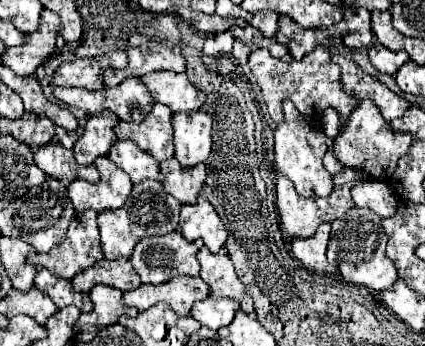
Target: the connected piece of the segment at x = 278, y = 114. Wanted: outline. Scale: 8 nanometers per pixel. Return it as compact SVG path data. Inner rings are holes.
M315 47L313 53L307 53L303 59L275 59L265 49L255 49L249 57L249 67L263 91L265 103L269 107L271 119L275 123L283 121L283 101L291 99L299 113L321 117L325 109L335 109L339 113L339 131L343 131L349 115L359 107L359 97L347 93L341 85L341 69L331 61L331 53L327 47Z

